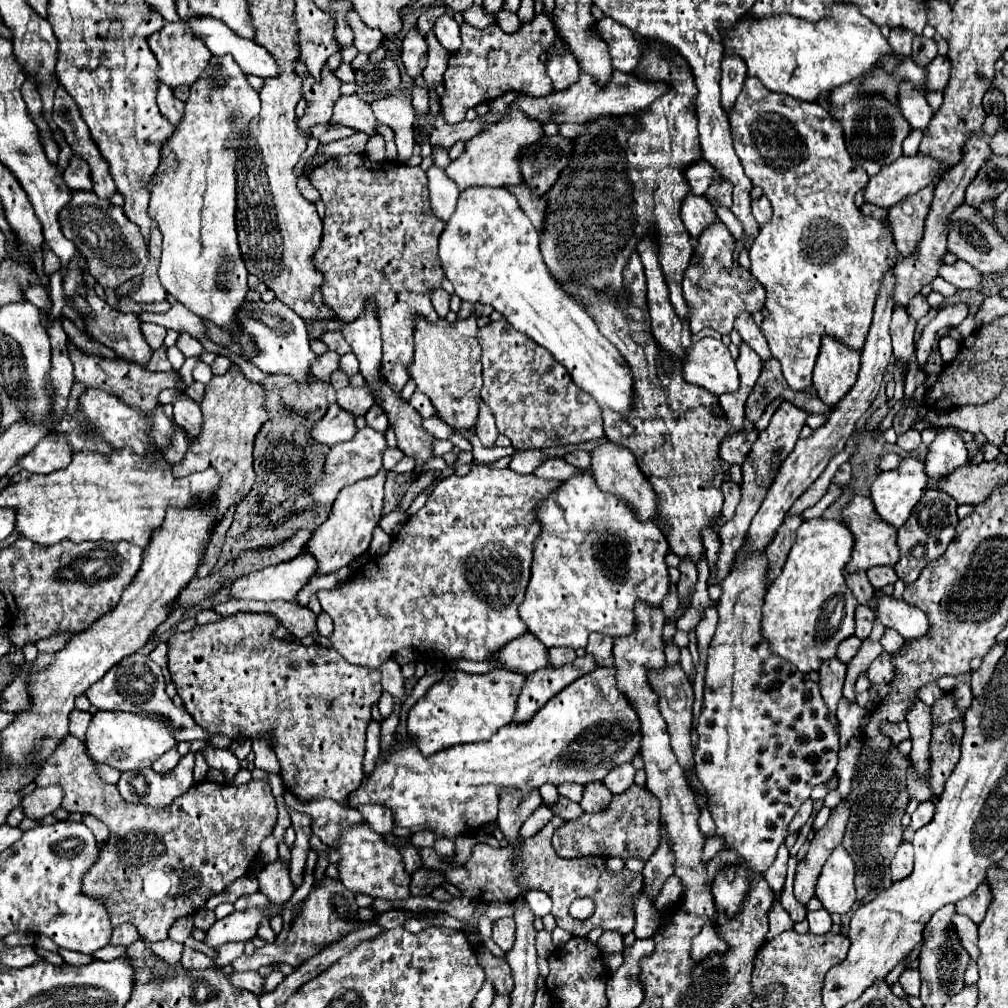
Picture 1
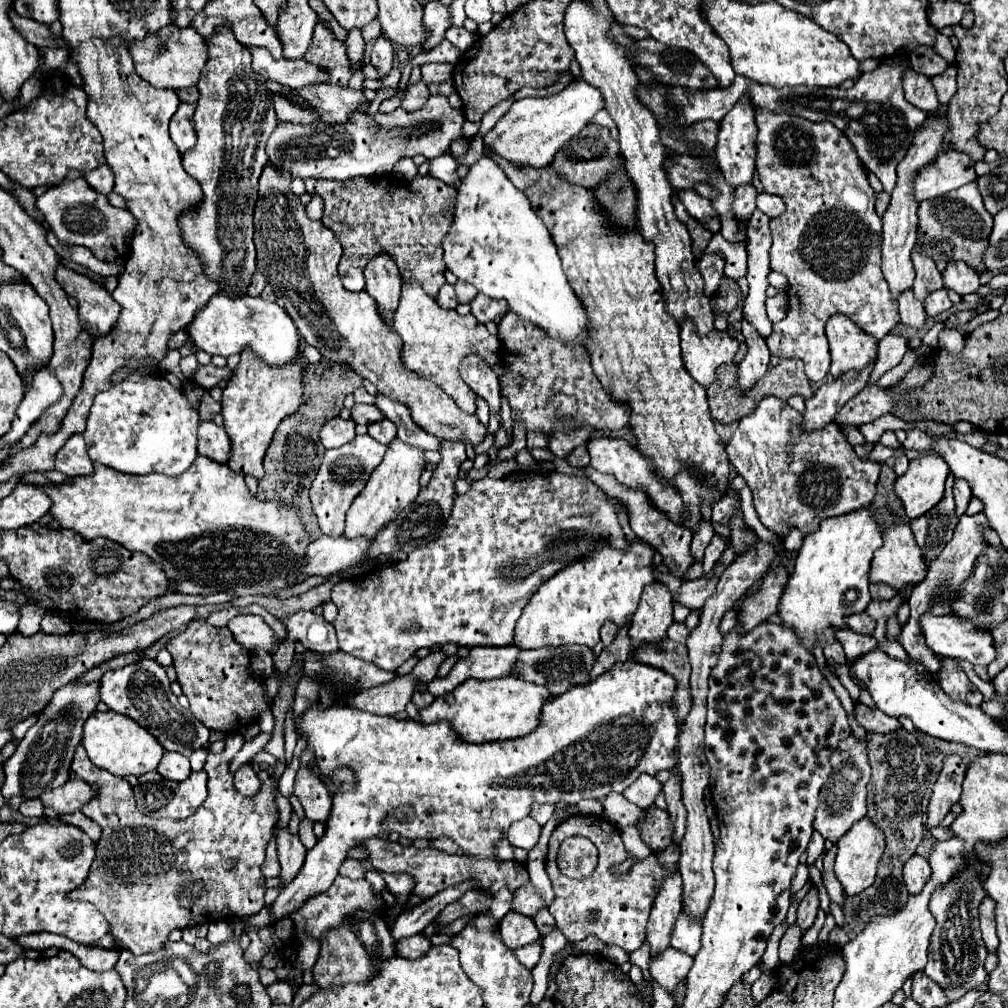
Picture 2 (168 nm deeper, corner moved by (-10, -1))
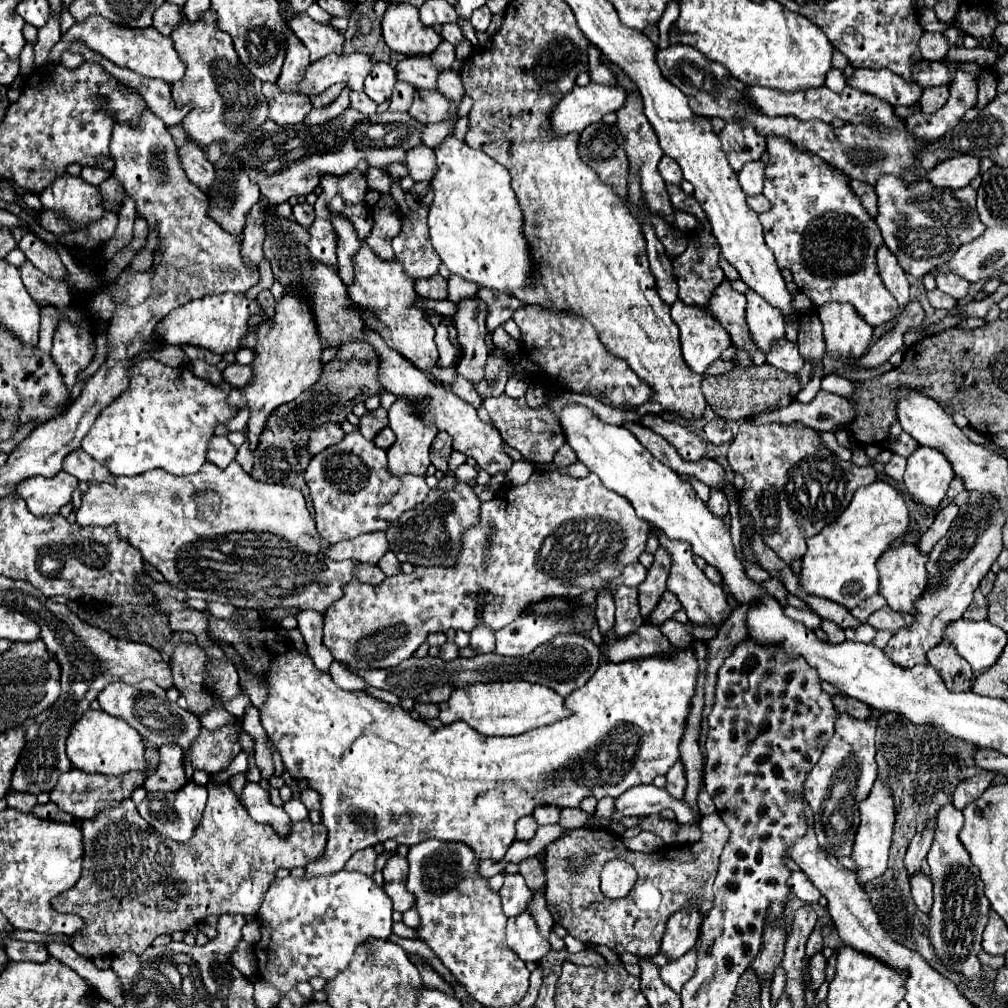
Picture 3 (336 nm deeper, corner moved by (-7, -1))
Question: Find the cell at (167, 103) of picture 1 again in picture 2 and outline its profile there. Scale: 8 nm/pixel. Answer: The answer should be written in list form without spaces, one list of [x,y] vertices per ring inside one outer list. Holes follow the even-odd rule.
[[[180,104],[180,108],[170,120],[170,138],[178,146],[180,154],[192,150],[196,144],[196,132],[194,132],[194,126],[190,124],[192,114],[194,114],[192,104]]]

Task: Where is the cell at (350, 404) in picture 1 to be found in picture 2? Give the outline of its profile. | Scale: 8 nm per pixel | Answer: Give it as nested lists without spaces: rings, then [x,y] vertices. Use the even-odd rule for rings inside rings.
[[[354,404],[352,408],[352,420],[356,424],[374,424],[374,422],[380,422],[384,418],[384,414],[376,408],[376,406],[368,406],[368,404]]]

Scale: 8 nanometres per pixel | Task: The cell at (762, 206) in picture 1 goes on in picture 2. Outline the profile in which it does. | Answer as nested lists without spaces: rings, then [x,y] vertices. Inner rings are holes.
[[[766,192],[758,194],[758,210],[762,210],[768,218],[776,218],[784,212],[784,200]]]

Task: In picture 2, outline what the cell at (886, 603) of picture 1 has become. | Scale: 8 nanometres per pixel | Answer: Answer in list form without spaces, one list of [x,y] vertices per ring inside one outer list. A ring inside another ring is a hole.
[[[950,614],[950,616],[924,616],[922,618],[922,632],[924,632],[926,644],[940,656],[962,658],[974,666],[988,666],[996,658],[992,632],[990,630],[986,632],[986,628],[978,628],[974,622],[958,618],[954,614]]]

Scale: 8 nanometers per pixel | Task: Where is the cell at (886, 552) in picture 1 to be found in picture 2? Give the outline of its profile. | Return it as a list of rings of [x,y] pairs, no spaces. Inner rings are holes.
[[[900,522],[900,524],[894,524],[890,528],[884,528],[884,544],[882,548],[878,548],[878,552],[874,552],[874,560],[872,560],[872,570],[870,570],[870,580],[872,582],[882,582],[882,584],[888,584],[892,588],[896,588],[898,592],[912,584],[920,584],[928,572],[926,568],[926,560],[924,560],[924,554],[922,554],[922,548],[916,544],[916,538],[910,530],[908,524]]]

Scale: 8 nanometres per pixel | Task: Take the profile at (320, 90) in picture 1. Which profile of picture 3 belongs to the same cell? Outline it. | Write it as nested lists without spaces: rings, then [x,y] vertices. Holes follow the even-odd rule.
[[[305,12],[289,22],[295,36],[309,48],[311,62],[325,58],[331,52],[343,52],[343,36],[325,24],[317,24]]]

